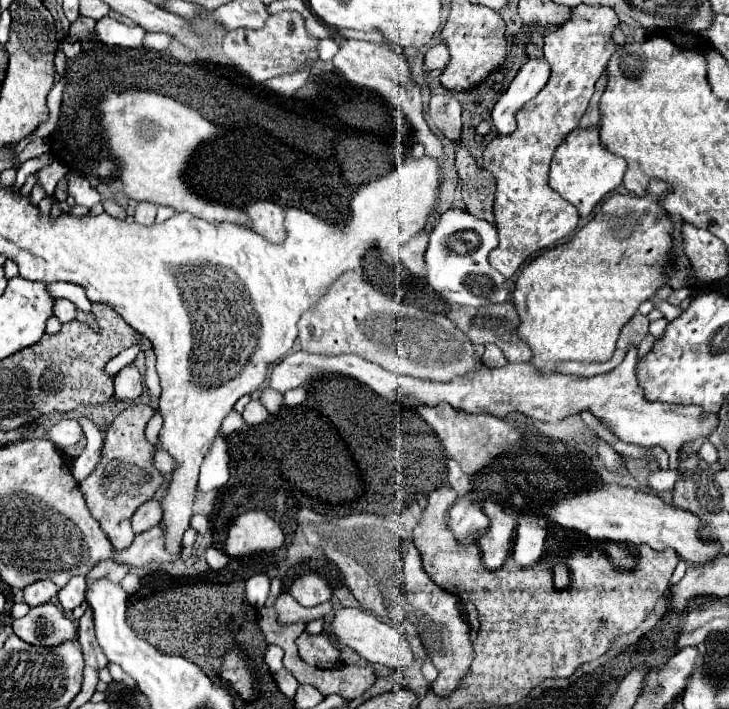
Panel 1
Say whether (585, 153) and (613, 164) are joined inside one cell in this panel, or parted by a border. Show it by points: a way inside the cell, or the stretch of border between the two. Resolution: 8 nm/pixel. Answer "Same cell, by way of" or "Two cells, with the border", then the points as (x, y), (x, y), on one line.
Same cell, by way of (613, 163)

